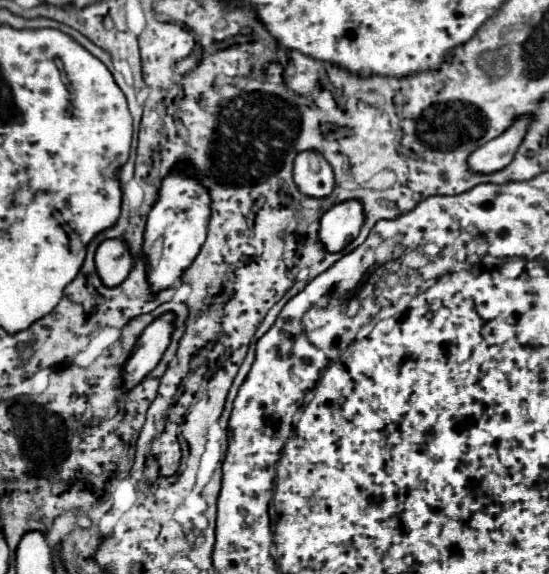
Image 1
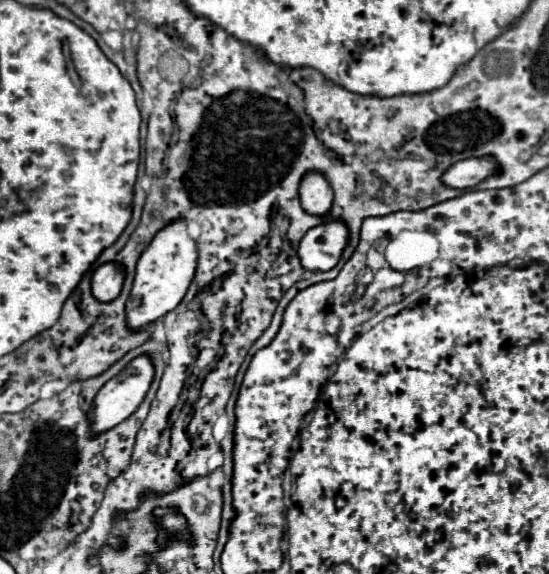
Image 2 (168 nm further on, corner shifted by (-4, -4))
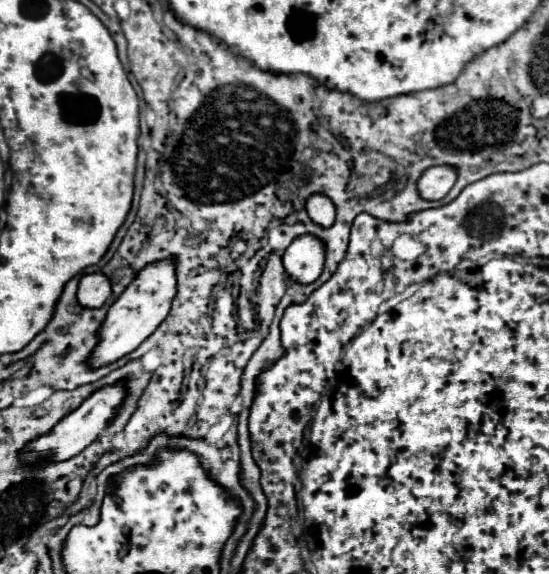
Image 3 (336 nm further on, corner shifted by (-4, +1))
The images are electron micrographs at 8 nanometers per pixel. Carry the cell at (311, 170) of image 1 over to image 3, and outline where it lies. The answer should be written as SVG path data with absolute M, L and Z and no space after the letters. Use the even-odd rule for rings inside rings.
M314 193L306 199L306 211L310 215L310 219L322 227L332 225L334 217L336 217L336 207L332 205L332 201L322 195L322 193Z

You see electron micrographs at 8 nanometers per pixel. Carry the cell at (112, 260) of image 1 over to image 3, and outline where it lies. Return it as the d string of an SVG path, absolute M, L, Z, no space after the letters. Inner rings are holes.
M104 273L84 275L80 285L78 285L80 305L88 305L92 309L102 307L110 295L112 295L112 285L110 285L110 279Z

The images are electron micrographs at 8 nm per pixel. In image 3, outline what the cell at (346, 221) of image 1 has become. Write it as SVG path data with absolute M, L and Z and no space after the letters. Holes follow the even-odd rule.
M300 235L286 249L282 261L290 281L312 283L324 271L326 243L316 235Z

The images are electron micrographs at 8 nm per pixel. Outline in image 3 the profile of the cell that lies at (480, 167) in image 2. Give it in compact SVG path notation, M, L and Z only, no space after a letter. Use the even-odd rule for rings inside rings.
M450 165L430 167L424 171L424 177L420 177L420 195L430 201L442 199L452 189L456 179L458 179L456 167Z

